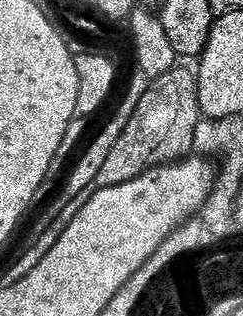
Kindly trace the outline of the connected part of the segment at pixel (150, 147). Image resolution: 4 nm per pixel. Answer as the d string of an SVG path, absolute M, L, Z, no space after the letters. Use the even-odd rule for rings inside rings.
M178 65L163 75L150 82L147 93L140 98L139 105L136 106L135 113L132 114L131 121L127 123L127 128L115 143L115 148L111 149L111 154L106 158L105 175L113 175L117 181L119 177L129 181L141 176L145 171L165 166L167 163L180 162L188 158L195 148L195 129L201 120L201 109L198 105L198 81L196 72L184 65Z

